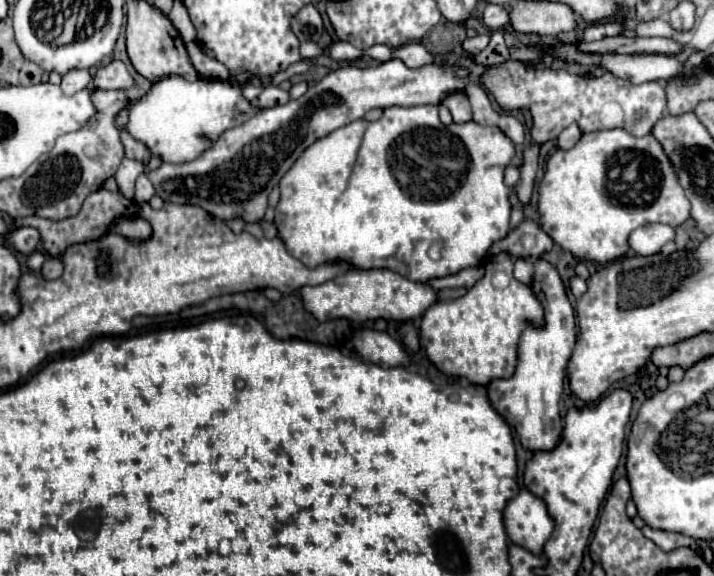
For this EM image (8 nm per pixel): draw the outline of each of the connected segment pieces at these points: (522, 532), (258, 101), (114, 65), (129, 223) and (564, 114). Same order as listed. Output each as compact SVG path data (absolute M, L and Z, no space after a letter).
M521 489L505 507L505 531L509 539L535 555L543 553L543 545L551 537L553 527L555 521L545 501L527 489Z
M267 85L259 97L255 97L251 101L253 107L259 107L259 109L265 109L265 107L275 107L275 105L285 105L289 101L289 93L283 91L281 87L275 87L275 85Z
M111 61L97 69L93 83L97 89L131 89L135 85L131 73L127 71L123 61Z
M121 219L111 227L111 233L119 233L135 241L147 241L151 237L151 225L145 219Z
M515 59L489 67L483 75L483 83L501 107L515 109L515 105L523 105L531 111L533 139L539 145L549 139L557 139L557 135L571 125L571 121L579 125L581 133L621 127L635 137L643 137L651 133L653 125L663 117L667 103L663 87L655 81L633 85L611 73L601 77L581 77L563 69L535 69Z

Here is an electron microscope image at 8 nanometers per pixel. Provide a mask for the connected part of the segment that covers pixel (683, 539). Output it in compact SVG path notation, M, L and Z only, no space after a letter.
M647 525L643 527L643 535L647 539L651 539L663 551L671 551L671 549L677 549L677 547L691 547L691 543L693 543L693 539L687 537L687 535L669 533L669 531L655 531L655 529L647 527Z

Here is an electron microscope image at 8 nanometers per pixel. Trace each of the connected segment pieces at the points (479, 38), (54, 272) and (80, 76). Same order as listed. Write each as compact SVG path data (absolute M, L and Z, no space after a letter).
M475 35L475 37L467 37L467 39L463 41L463 49L465 49L469 55L481 53L487 45L489 45L489 35Z
M49 257L49 259L43 263L43 267L41 267L41 275L43 275L47 281L59 279L61 273L63 273L63 263L61 263L61 259L57 259L57 257Z
M77 69L77 71L71 71L71 73L63 75L61 89L63 89L65 95L73 95L73 93L85 89L89 83L91 83L89 71L87 71L87 69Z

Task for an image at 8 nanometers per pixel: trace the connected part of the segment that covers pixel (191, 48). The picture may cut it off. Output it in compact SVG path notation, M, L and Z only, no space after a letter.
M197 42L186 44L186 49L189 51L189 59L193 63L193 67L197 69L201 79L219 79L219 81L227 81L229 79L229 71L223 63L219 63L213 57L207 57Z

